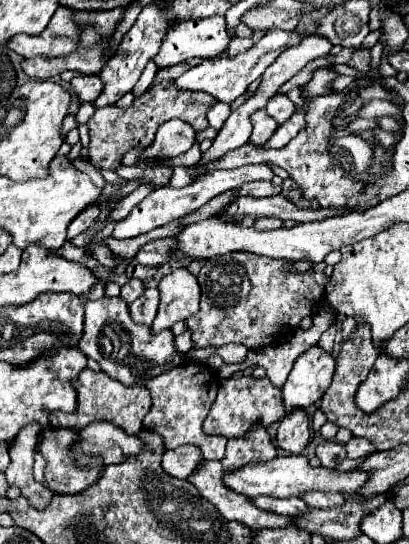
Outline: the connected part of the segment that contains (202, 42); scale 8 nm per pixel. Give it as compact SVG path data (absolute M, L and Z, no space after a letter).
M216 16L216 18L192 18L190 22L180 22L180 26L174 26L174 30L168 30L168 34L164 36L164 48L160 48L160 52L156 54L154 62L158 68L166 68L190 58L212 58L216 54L220 54L222 50L228 48L230 36L226 34L226 22L224 16Z

